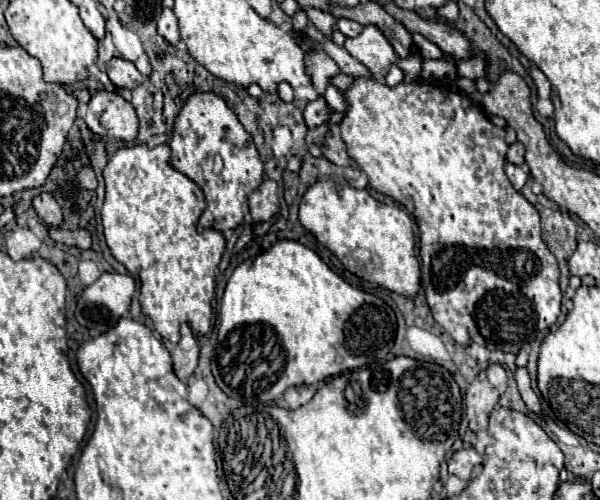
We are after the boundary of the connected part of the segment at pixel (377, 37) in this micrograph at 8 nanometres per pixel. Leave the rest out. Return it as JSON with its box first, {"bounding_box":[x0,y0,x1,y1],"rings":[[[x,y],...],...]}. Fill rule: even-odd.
{"bounding_box":[345,26,397,80],"rings":[[[365,26],[363,32],[355,38],[347,38],[345,50],[365,64],[371,74],[379,80],[383,80],[389,74],[389,68],[395,64],[397,54],[389,40],[383,36],[383,32],[377,26]]]}

